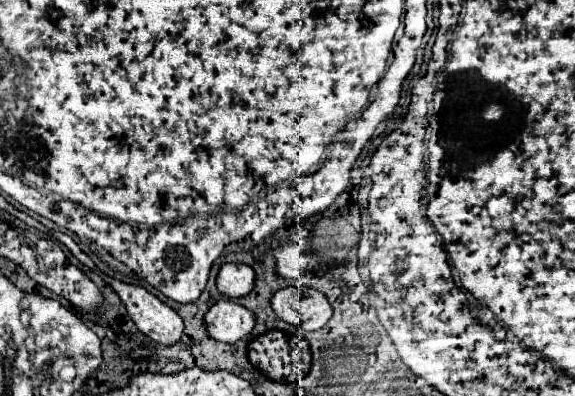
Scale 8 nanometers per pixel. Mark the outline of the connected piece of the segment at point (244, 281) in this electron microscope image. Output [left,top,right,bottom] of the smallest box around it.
[216,264,254,298]

